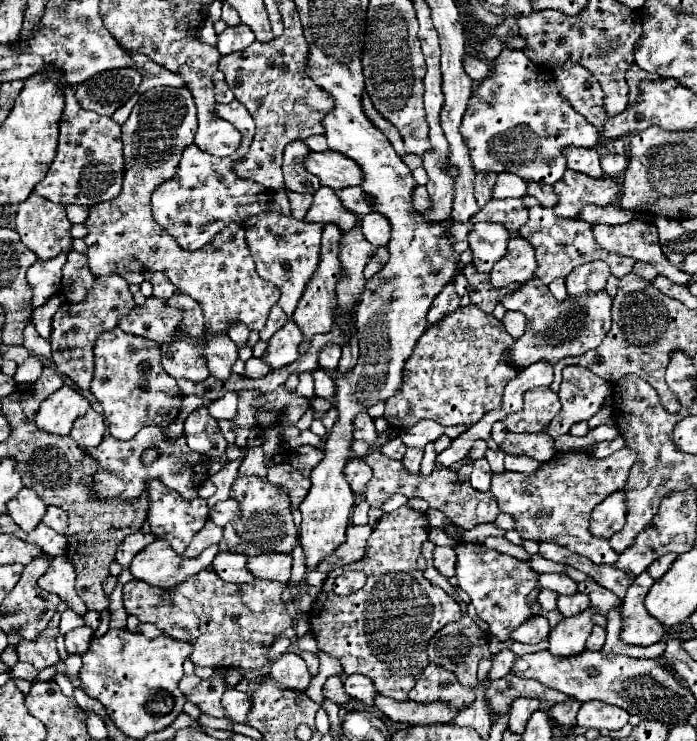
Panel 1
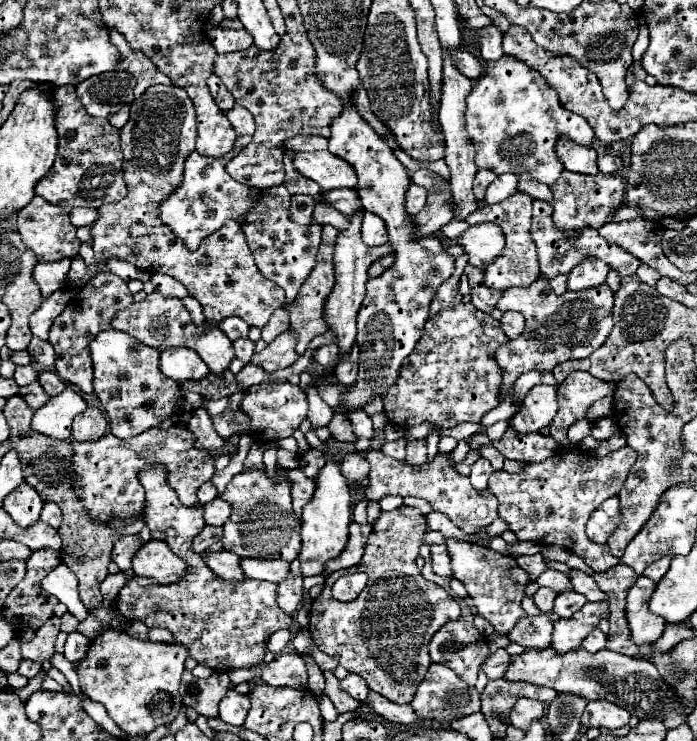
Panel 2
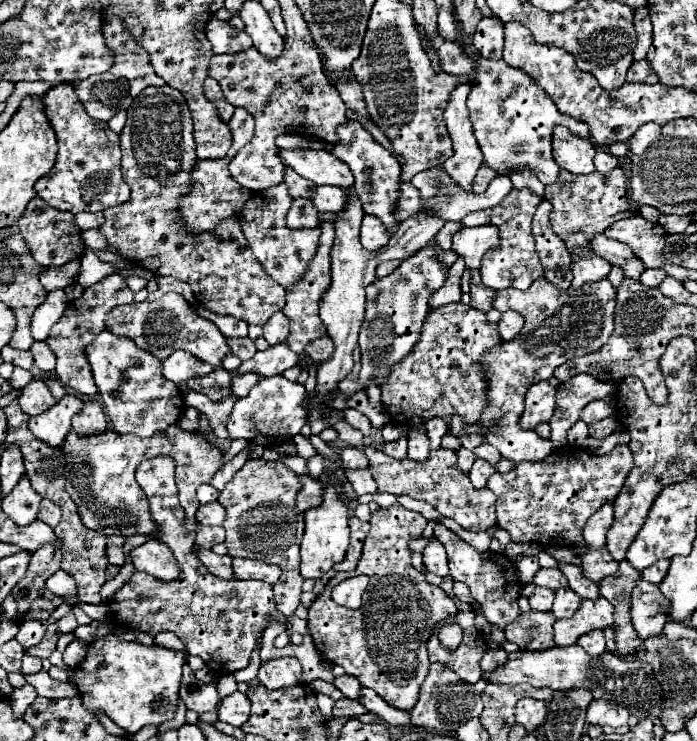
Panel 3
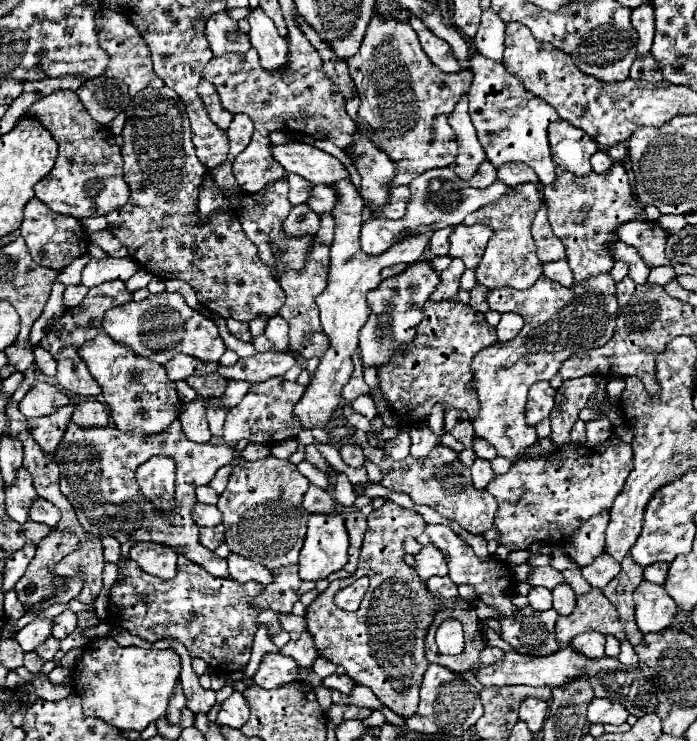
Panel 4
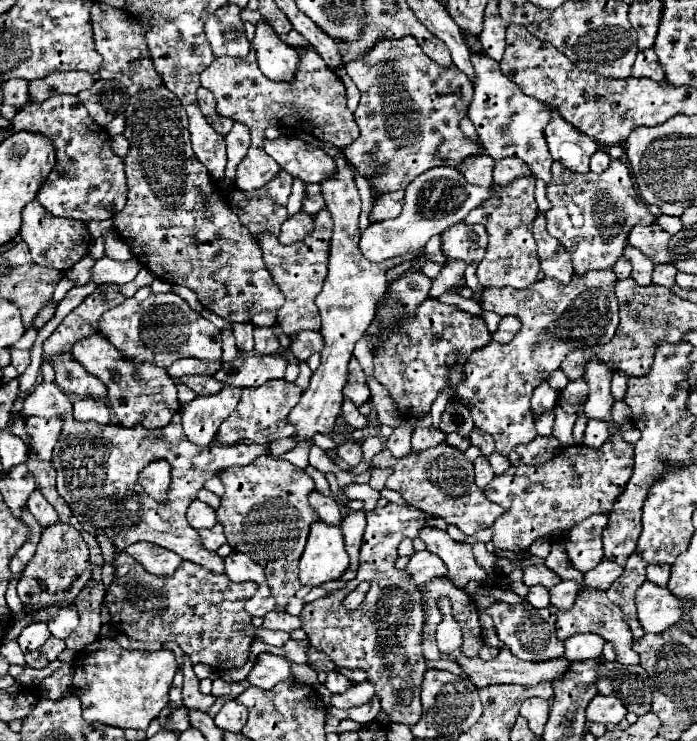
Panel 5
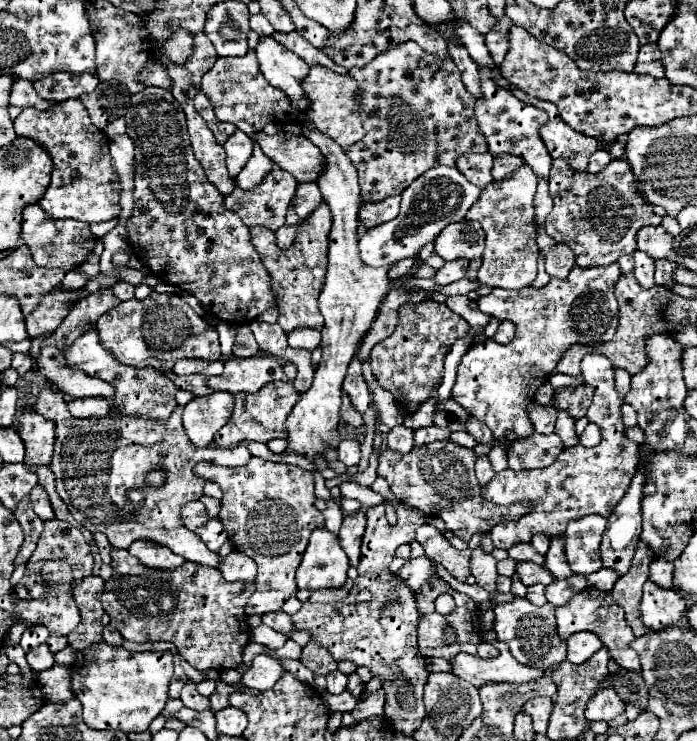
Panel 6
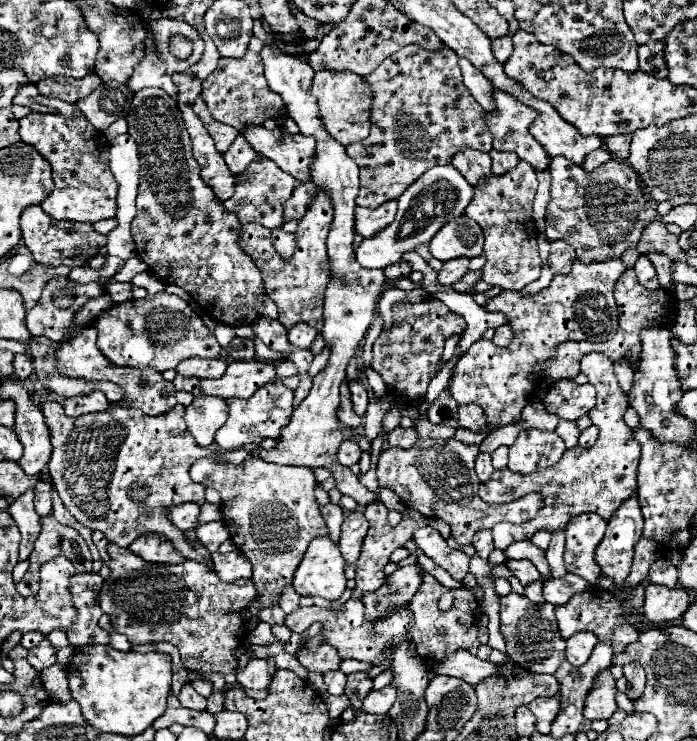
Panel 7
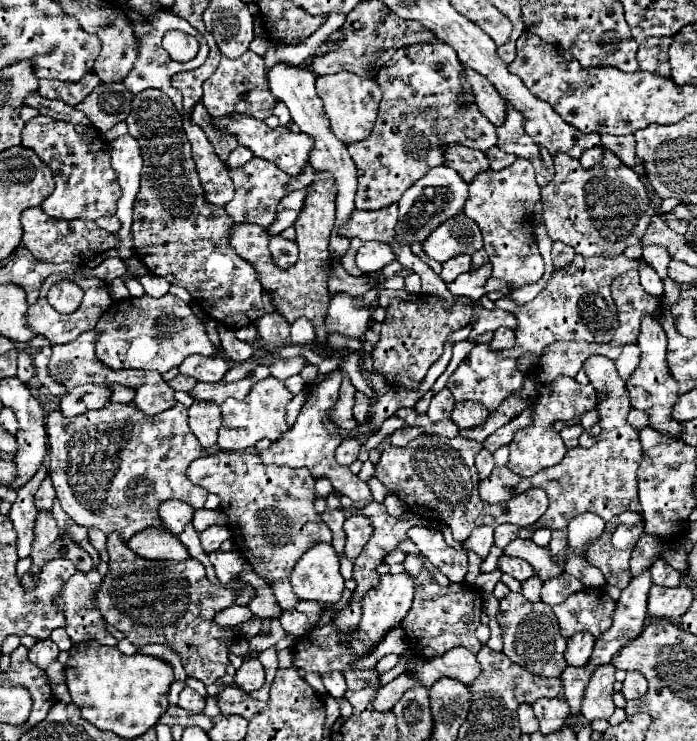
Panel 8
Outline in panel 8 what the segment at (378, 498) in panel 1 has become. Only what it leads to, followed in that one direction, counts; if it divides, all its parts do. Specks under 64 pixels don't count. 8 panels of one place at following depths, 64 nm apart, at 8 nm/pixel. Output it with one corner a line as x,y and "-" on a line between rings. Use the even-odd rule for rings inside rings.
420,434
408,446
388,446
382,452
380,462
376,464
376,478
388,488
388,492
396,494
414,514
440,520
442,524
450,526
454,540
458,542
464,542
476,526
496,528
508,522
520,528
528,528
530,524
534,524
548,508
546,492
530,490
504,504
492,506
478,496
478,472
474,466
474,456
480,450
480,442
466,440
462,436
442,438

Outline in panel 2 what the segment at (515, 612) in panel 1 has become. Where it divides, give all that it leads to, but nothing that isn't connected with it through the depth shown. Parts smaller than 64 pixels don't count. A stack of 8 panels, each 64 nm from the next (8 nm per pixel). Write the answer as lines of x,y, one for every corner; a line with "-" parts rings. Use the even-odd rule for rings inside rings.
446,538
446,548
450,552
452,576
466,586
470,598
474,600
474,606
478,608
478,614
484,616
496,632
508,634
512,626
526,616
520,600
524,598
524,590
530,584
528,574
516,564
512,556
498,554
492,548
484,548
456,538

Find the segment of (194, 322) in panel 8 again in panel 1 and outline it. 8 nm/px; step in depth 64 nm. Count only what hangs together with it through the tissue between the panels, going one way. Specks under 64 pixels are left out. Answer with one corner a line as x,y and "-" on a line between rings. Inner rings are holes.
150,296
142,306
136,306
130,314
122,316
122,320
118,320
118,328
134,336
154,340
156,344
166,344
176,340
180,322
182,312
178,312
178,308
170,308
166,300
-
206,336
204,356
208,362
208,370
214,378
226,380
232,372
234,362
238,360
238,346
226,336

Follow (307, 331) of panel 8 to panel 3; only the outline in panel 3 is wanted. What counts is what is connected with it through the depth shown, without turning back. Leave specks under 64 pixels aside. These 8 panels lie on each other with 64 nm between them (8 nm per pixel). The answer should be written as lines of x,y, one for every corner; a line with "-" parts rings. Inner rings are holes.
320,336
320,338
312,340
312,342
304,348
304,354
306,354
310,360
314,360
314,362
324,362
324,360
328,360
328,358
332,356
332,352
334,352
334,344
332,344
332,340
330,340
328,336

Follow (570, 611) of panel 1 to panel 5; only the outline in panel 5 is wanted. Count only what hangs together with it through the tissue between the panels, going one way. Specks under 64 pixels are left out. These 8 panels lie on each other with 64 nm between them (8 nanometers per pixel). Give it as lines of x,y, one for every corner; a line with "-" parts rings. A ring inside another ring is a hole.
562,580
558,582
554,588
550,588
550,600
552,604
558,608
558,610
568,610
572,604
574,604
574,598
576,594
582,590
582,586
574,580

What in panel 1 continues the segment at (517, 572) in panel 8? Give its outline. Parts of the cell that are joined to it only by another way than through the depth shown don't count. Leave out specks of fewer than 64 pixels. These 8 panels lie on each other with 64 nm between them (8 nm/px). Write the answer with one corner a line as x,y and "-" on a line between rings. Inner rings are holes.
540,574
538,586
550,588
556,594
574,594
576,592
576,582
572,578
568,578
566,574

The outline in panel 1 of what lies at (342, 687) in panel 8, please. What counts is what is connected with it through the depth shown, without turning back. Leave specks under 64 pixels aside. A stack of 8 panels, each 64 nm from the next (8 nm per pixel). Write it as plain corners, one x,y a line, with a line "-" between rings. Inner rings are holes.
362,674
348,676
348,678
344,680
344,688
346,688
346,692
348,692
352,698
356,698
356,700
368,704
368,706
374,704
376,690
374,690
374,684
372,684
366,676
362,676

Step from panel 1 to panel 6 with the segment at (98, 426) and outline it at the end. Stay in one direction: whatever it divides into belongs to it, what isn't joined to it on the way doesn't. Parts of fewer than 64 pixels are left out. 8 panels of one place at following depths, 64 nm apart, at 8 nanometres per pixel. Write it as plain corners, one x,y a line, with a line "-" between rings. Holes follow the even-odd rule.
102,396
78,398
68,404
68,410
74,418
102,418
106,416
106,412
110,412
110,404

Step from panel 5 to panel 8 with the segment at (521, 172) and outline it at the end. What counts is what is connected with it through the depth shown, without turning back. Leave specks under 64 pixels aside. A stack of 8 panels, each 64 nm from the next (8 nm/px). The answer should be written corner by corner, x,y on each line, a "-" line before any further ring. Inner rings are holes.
498,146
490,148
490,152
484,152
484,154
486,154
486,158
490,160
490,168
492,168
492,170
508,168
508,166
516,160
514,154
506,154
506,152
502,152

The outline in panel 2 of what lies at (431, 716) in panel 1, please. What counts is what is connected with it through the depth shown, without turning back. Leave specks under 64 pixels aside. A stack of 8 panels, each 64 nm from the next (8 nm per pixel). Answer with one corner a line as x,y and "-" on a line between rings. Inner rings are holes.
370,692
370,700
368,700
368,706
382,718
386,718
388,722
394,722
394,724
409,725
418,722
420,720
414,716
414,710
410,704
394,704
390,700
386,700
384,696
378,696
376,692

